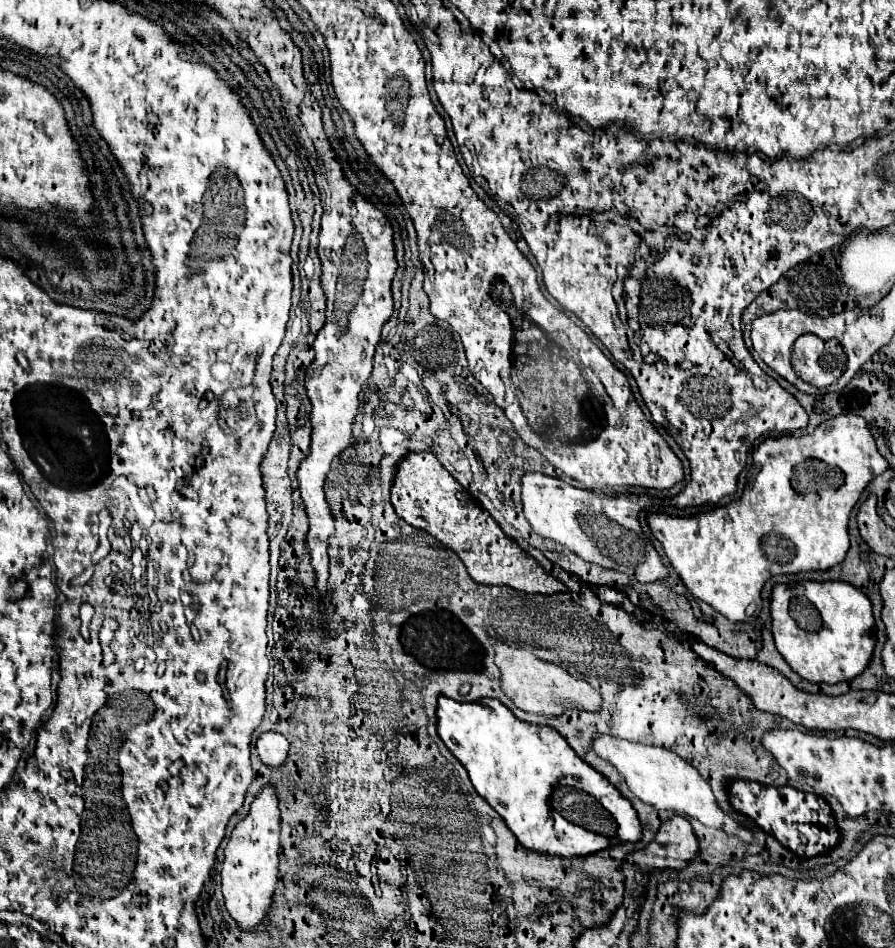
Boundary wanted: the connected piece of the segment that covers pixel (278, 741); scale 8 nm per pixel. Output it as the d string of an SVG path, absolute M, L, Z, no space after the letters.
M267 731L259 735L255 747L265 765L283 765L287 759L287 751L289 751L287 739L275 731Z

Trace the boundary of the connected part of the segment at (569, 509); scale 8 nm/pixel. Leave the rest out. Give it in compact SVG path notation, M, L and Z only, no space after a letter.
M543 473L523 475L521 489L523 513L537 535L565 545L583 561L621 571L635 577L639 583L655 583L669 577L669 571L663 565L653 543L649 539L639 539L639 511L643 511L639 495L597 495L593 491L575 489L565 481L547 477Z

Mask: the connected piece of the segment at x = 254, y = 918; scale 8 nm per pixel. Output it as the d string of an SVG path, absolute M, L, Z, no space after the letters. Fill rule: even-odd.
M265 787L257 799L251 803L249 815L233 829L229 845L225 849L225 861L221 869L223 879L223 897L225 907L231 917L246 931L255 927L267 927L267 911L271 907L275 883L277 883L277 865L279 865L279 807L273 787Z

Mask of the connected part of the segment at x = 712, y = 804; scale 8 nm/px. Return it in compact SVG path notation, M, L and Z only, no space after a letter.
M599 735L593 741L593 749L599 757L603 757L615 765L615 769L627 779L629 789L641 801L645 801L661 811L677 811L681 815L693 817L707 827L723 829L727 835L735 835L741 843L753 841L753 831L747 825L735 821L733 817L729 817L721 811L721 807L717 805L717 799L711 791L711 785L707 785L705 779L699 775L699 771L693 765L689 765L687 761L683 761L679 755L665 751L661 747L639 745L639 743L617 739L611 735Z

